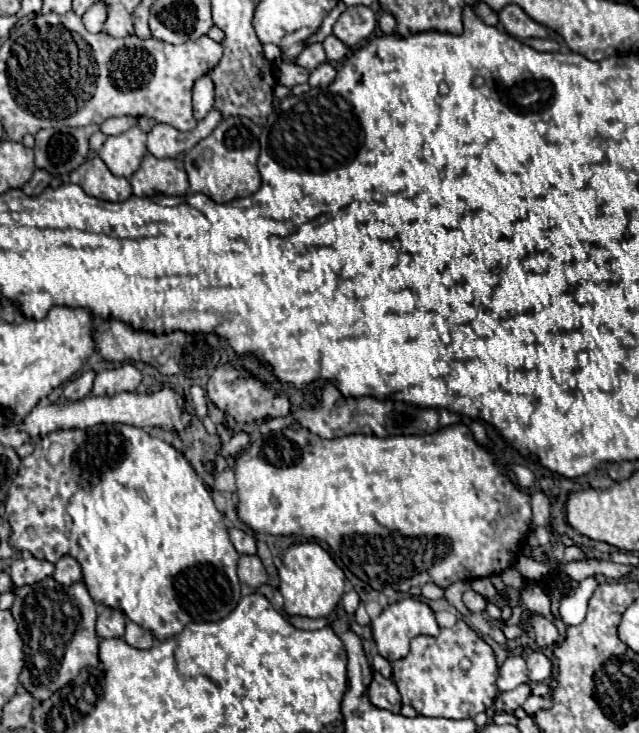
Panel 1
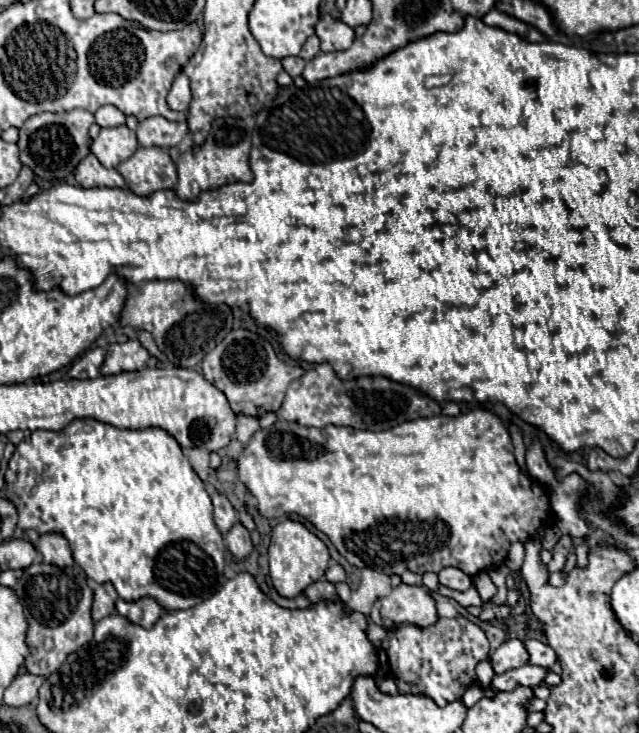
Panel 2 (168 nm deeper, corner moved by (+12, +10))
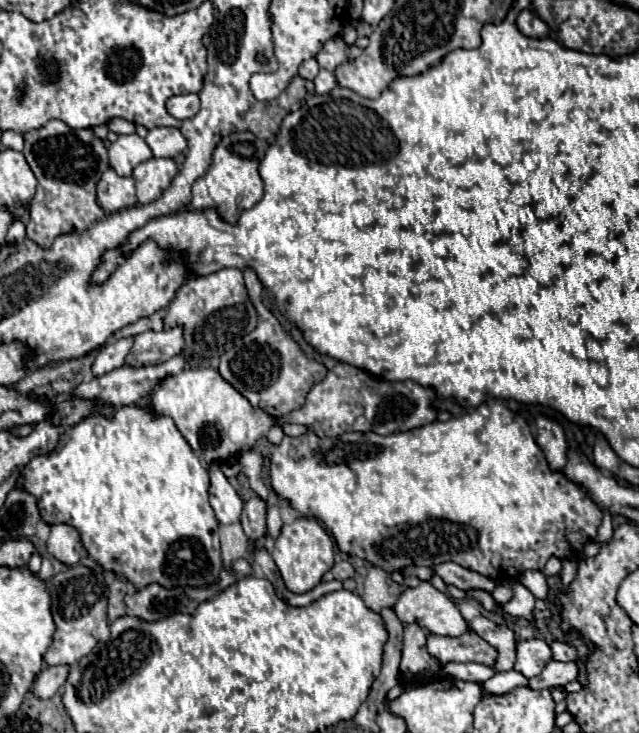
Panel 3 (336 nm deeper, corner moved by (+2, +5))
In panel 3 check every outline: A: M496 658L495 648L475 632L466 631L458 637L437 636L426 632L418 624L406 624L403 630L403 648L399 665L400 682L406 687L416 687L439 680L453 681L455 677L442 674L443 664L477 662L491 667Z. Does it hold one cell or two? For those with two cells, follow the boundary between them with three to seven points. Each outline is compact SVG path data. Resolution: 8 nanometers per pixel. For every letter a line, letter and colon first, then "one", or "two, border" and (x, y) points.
A: two, border (428, 633), (425, 646), (431, 655), (434, 655), (443, 663)

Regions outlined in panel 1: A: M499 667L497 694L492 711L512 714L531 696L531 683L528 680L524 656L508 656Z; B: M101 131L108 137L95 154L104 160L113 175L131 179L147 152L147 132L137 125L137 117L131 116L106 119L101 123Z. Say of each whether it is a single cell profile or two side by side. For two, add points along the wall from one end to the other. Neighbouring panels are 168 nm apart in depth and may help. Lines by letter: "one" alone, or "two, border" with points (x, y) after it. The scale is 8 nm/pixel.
A: two, border (529, 683), (518, 684), (511, 690), (497, 692)
B: two, border (136, 123), (120, 134), (108, 136)

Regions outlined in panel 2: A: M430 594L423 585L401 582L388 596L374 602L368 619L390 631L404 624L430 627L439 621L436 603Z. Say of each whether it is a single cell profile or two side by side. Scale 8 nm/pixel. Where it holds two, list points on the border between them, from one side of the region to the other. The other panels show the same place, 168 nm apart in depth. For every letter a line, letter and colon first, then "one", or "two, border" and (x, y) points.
A: one

